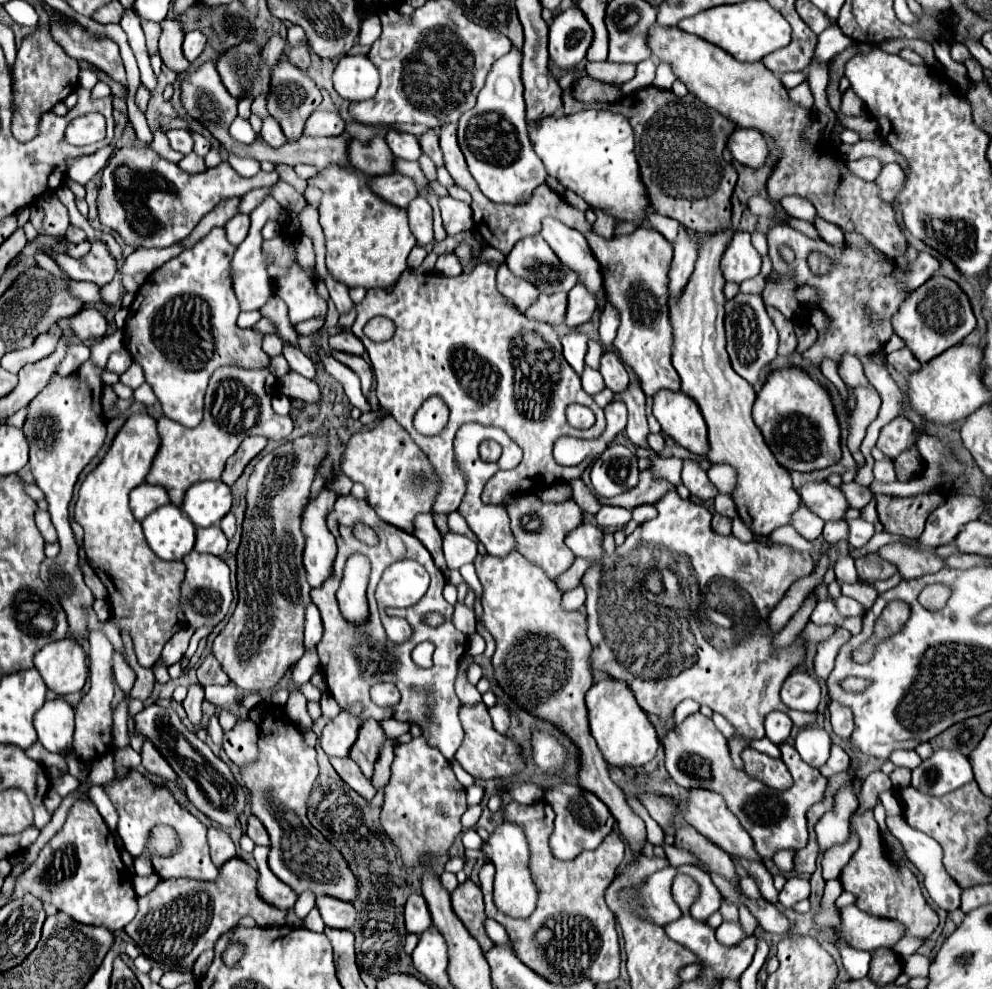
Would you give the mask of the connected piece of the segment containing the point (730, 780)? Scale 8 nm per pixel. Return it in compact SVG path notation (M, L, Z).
M702 713L690 715L680 727L672 729L664 737L664 751L666 751L666 771L680 787L686 789L702 787L716 791L724 797L728 809L738 817L740 825L750 833L754 849L762 861L770 861L774 853L782 849L798 851L806 845L808 841L806 811L810 809L810 805L822 799L826 789L826 779L820 775L818 769L806 765L790 743L780 745L782 761L788 765L794 779L794 785L786 791L770 789L758 779L748 777L744 771L734 769L726 737L716 729L712 719L704 717Z

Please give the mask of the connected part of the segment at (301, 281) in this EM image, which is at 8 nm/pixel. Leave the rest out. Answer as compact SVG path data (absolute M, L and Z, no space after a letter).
M298 263L292 265L286 277L276 279L276 295L288 305L292 325L326 313L326 303L316 295L314 283L306 277Z

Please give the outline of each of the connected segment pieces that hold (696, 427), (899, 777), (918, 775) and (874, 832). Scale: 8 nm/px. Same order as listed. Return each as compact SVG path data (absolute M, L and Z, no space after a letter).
M670 389L658 391L654 395L654 417L662 425L662 431L684 449L702 457L708 453L706 423L698 403L690 395Z
M898 767L898 769L890 775L890 779L892 779L894 787L906 787L906 785L910 785L910 771Z
M938 749L912 771L912 787L932 797L942 797L972 779L974 775L968 757L950 749Z
M870 809L854 811L850 817L850 831L858 835L860 847L852 855L850 863L840 873L842 889L856 897L856 907L860 911L880 917L880 919L898 921L900 925L904 925L904 929L906 929L904 935L908 935L908 937L928 939L938 927L938 915L922 897L918 877L910 871L904 857L898 855L896 851L892 851L884 843L882 835L880 835L880 827L878 827L872 811Z

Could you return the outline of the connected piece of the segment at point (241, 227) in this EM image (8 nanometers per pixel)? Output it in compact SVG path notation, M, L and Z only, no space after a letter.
M236 215L226 225L226 235L232 245L240 245L250 229L250 215Z

